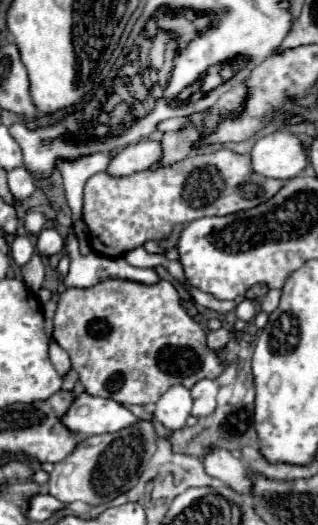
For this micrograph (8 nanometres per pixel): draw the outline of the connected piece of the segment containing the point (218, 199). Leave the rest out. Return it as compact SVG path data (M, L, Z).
M226 149L190 155L166 169L142 171L130 177L92 175L84 187L84 221L90 229L88 241L98 255L120 257L148 239L166 237L178 223L258 207L272 199L284 185L286 181L282 179L268 179L256 173L250 155L238 155Z

